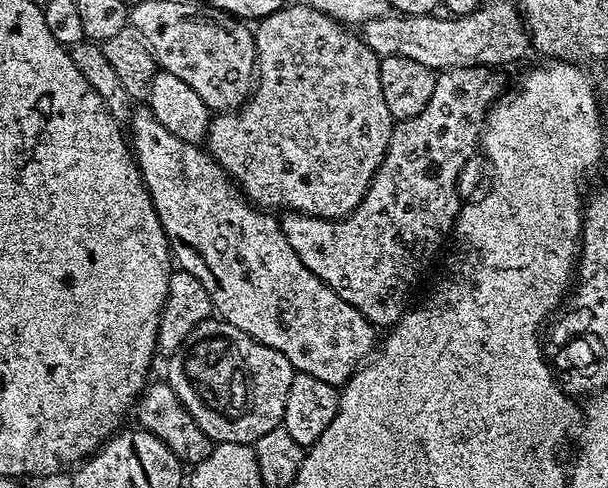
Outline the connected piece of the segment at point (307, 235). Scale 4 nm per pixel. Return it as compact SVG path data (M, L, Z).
M466 66L465 68L453 68L452 70L442 71L435 79L433 96L429 96L429 104L425 104L425 108L421 108L421 112L417 112L417 116L404 118L392 125L391 135L389 136L389 148L385 152L385 156L381 160L381 164L377 168L377 172L373 176L369 188L365 192L361 204L357 204L357 208L352 214L346 214L344 218L336 219L315 218L311 214L297 214L294 212L284 213L285 216L282 215L281 225L283 227L283 235L289 240L293 252L297 252L297 256L301 256L301 264L305 264L305 268L309 268L309 272L317 275L330 290L337 292L337 296L341 296L341 300L353 304L353 308L357 308L357 312L365 315L376 327L390 328L403 317L409 306L407 297L410 296L411 289L415 286L415 269L418 266L425 265L442 248L443 239L450 239L452 237L455 229L455 220L459 216L459 207L461 205L461 197L459 198L458 190L459 173L462 172L463 165L474 154L477 154L477 147L481 142L483 122L487 118L487 111L491 109L495 99L501 93L499 78L495 74L498 73L486 66Z

